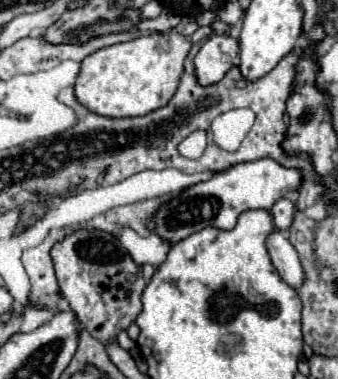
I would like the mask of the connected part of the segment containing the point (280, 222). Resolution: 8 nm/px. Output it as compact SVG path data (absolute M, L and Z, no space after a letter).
M288 196L286 198L280 198L268 212L272 214L274 226L278 230L288 230L290 224L292 224L292 216L294 216L294 202Z

